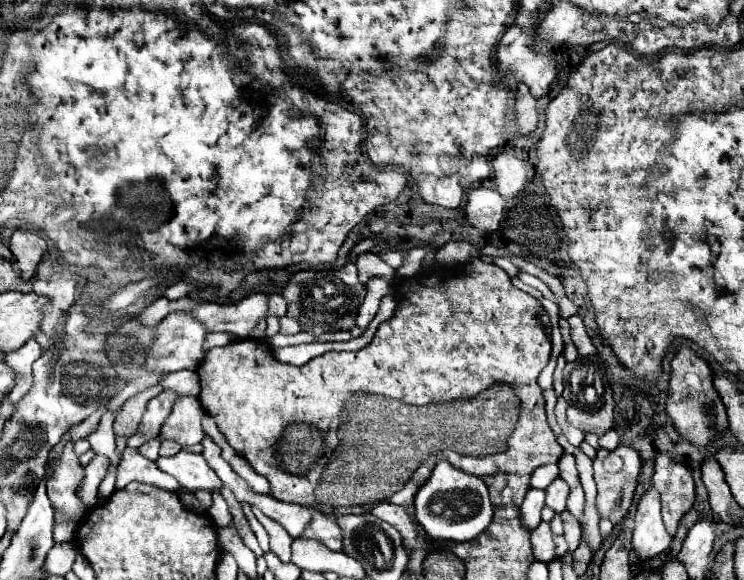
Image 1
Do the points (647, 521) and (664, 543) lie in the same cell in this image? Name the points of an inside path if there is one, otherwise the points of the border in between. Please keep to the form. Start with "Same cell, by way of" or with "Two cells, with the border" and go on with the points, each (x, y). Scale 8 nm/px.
Same cell, by way of (657, 531)

